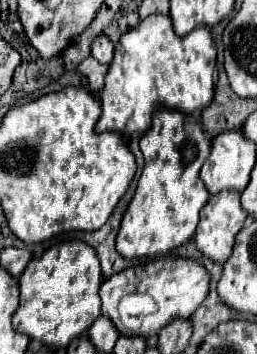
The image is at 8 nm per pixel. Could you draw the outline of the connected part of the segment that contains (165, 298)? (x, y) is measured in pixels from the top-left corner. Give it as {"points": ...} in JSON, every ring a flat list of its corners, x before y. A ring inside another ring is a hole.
{"points":[[160,258,146,266,134,266,134,268,122,270,102,282,102,286,100,286,102,314,106,318,110,318,112,324,118,328,118,332,124,336,134,336,134,334,152,336,152,334,158,334,158,330,162,330,164,326,168,326,168,322,172,322,172,318,190,318,196,312,196,308,204,302,204,298,208,296,208,280,210,280,210,276,204,266,200,266,194,260,184,260,184,258],[147,291,156,300,158,310,143,320,138,332,130,332,120,322,118,302,126,294]]}

